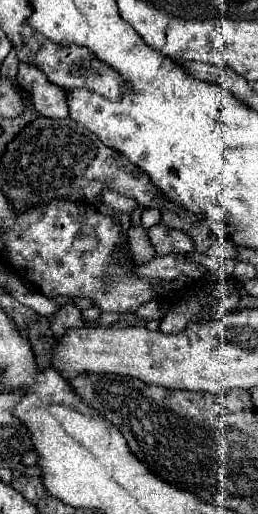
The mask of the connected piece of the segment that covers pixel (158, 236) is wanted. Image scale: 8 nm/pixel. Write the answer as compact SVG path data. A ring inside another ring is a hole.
M164 223L154 225L148 231L148 237L150 237L150 243L154 245L158 255L166 255L166 253L190 253L190 251L196 249L194 241L192 241L192 237L188 233L178 231L178 229L170 229Z

